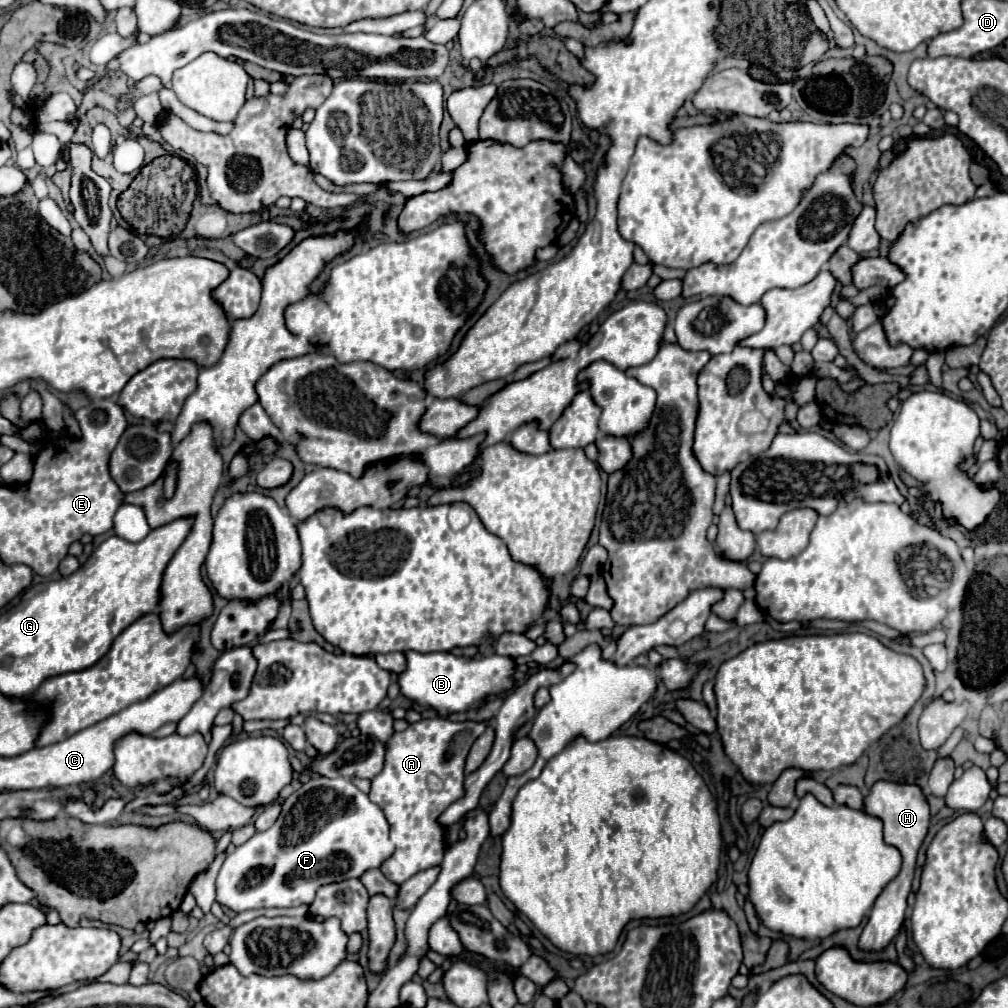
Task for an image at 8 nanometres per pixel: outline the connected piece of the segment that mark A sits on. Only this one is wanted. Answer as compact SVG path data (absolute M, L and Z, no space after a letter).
M433 718L433 720L421 720L415 724L409 724L407 730L395 732L389 746L387 746L387 756L385 756L385 768L371 780L371 792L369 798L375 802L383 812L385 818L391 826L391 840L395 844L395 852L391 858L387 858L381 866L383 874L393 880L395 884L403 884L409 880L413 874L419 870L437 866L443 858L445 852L445 830L437 824L437 816L455 800L463 796L463 766L465 766L465 756L471 748L471 744L491 726L493 720L483 720L483 722L453 722L447 718Z

